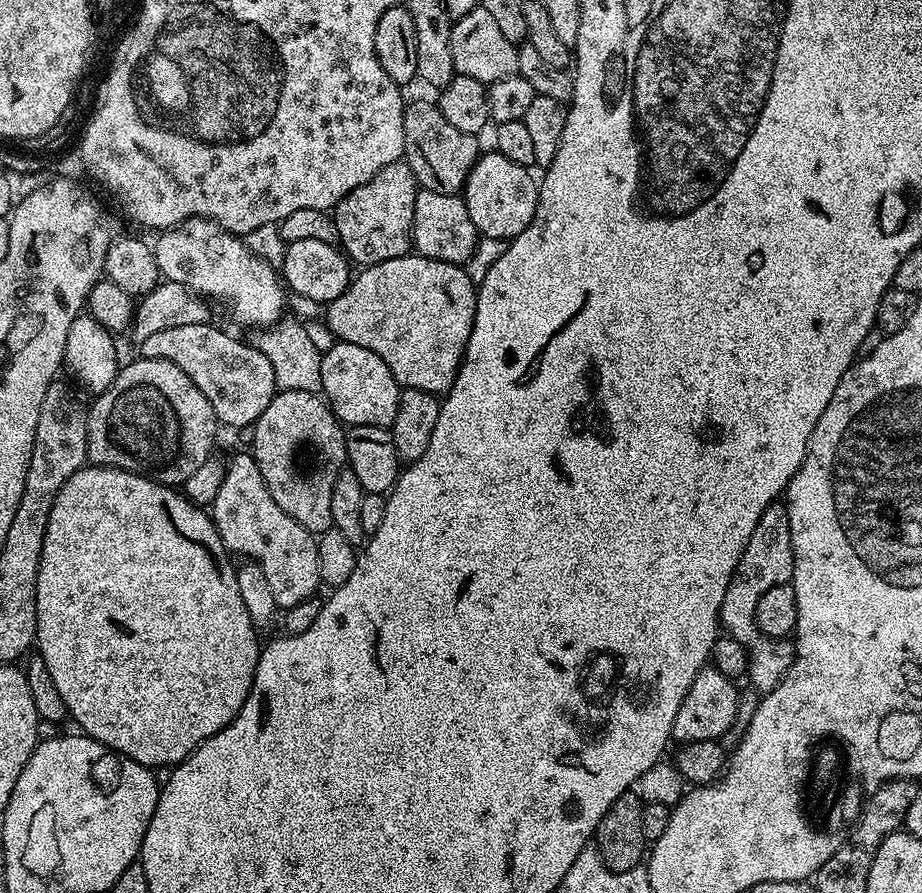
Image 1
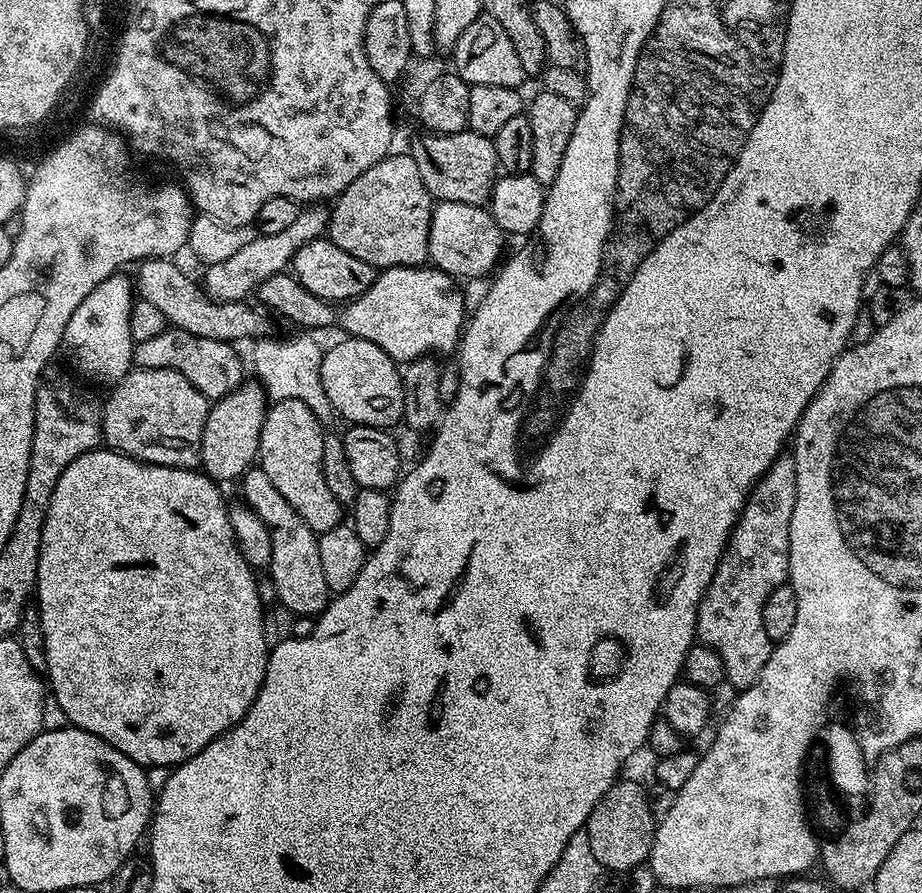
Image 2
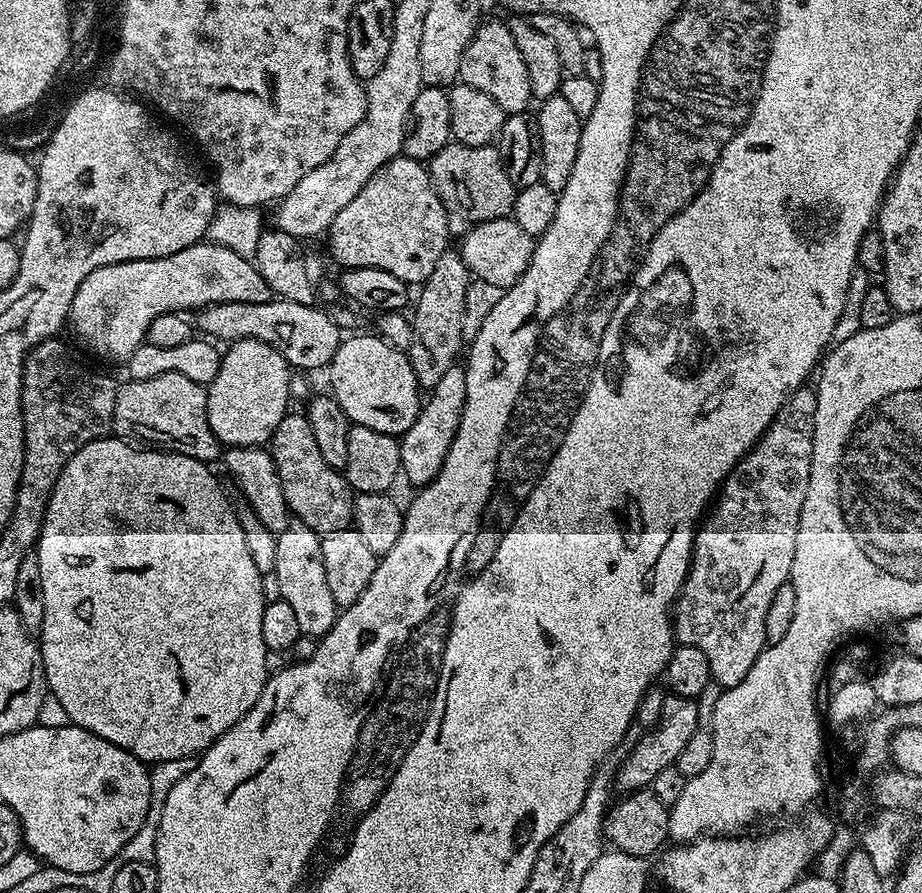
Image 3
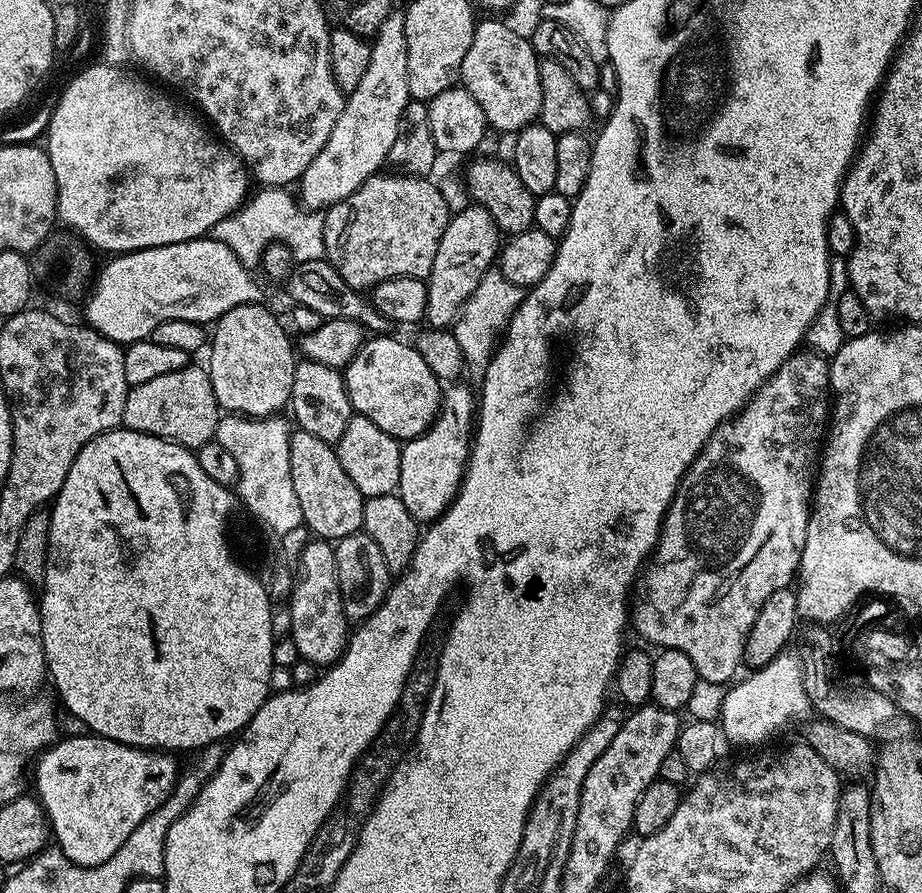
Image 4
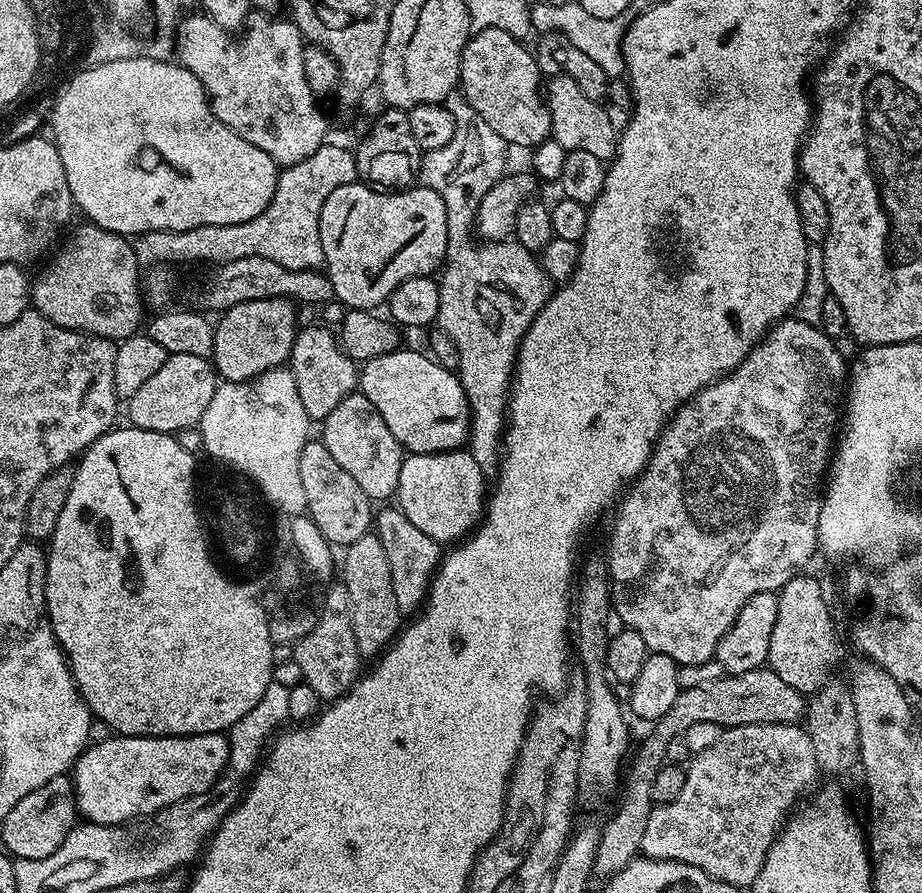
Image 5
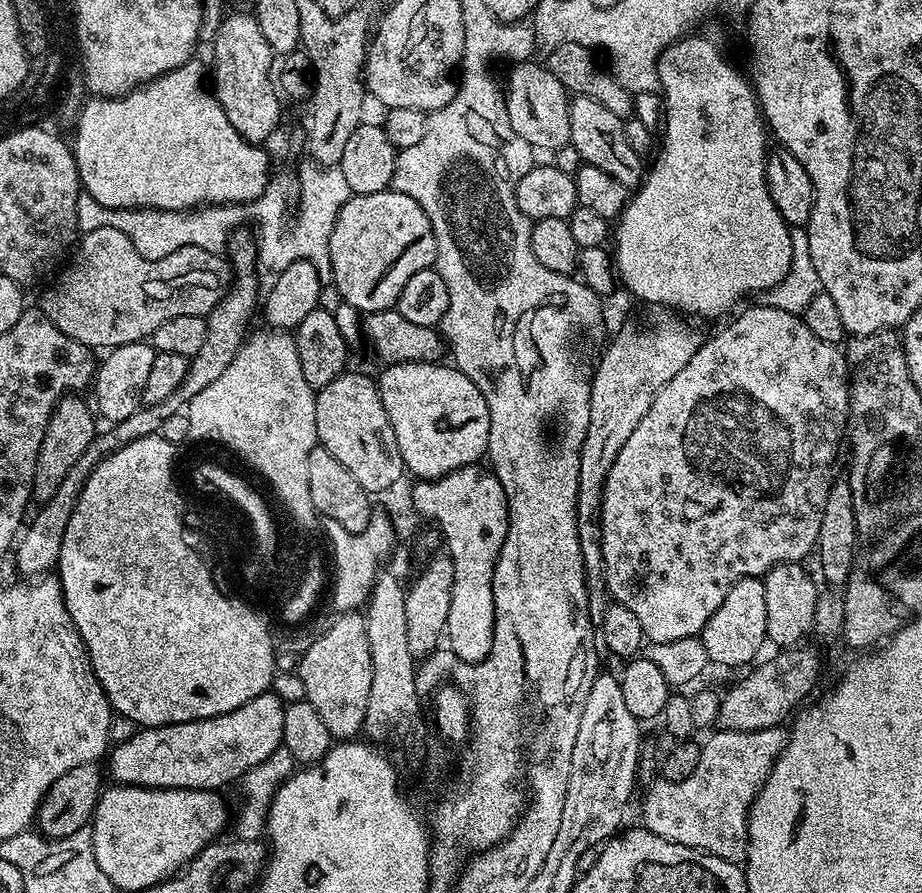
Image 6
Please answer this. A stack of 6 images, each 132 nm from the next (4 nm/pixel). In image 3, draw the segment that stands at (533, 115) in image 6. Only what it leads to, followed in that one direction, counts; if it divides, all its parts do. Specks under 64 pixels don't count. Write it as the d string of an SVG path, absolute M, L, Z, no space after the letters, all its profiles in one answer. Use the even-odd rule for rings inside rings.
M485 19L478 25L470 46L466 46L466 54L462 54L459 79L482 90L482 94L490 94L490 98L494 98L506 114L525 111L528 103L534 100L530 74L526 74L526 62L522 62L522 54L518 54L512 31L503 19Z

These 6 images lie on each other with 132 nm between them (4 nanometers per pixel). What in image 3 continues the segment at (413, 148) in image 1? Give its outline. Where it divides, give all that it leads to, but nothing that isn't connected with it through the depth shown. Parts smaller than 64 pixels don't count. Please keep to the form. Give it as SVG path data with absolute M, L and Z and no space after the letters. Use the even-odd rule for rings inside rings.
M449 142L432 156L430 175L438 198L453 217L461 216L472 224L511 217L518 189L510 182L510 174L506 174L499 147L487 144L471 148Z

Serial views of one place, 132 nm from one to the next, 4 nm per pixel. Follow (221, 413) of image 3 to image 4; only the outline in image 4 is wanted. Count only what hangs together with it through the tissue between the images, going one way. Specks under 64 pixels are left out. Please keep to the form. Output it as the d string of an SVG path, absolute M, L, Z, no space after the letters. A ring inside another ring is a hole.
M263 303L234 306L234 310L226 310L226 314L222 314L211 329L206 367L210 382L214 386L216 403L225 413L263 418L275 416L289 407L294 386L294 370L298 363L294 340L288 337L288 332L280 325L279 318L270 309L264 307Z

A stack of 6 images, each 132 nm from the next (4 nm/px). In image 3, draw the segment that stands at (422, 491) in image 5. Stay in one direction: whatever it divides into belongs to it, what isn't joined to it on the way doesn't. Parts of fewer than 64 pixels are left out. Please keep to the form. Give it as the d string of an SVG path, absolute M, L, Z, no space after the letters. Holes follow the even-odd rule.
M454 366L442 374L442 382L431 389L432 396L423 401L418 418L410 430L406 430L400 440L400 467L403 479L415 486L431 484L433 478L442 470L446 454L456 437L460 419L466 406L466 374L464 368Z

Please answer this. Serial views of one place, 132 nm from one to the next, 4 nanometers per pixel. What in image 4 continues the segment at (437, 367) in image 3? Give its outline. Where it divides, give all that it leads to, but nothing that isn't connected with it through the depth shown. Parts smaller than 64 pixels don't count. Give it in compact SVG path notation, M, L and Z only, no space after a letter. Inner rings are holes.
M472 202L467 208L461 208L451 213L446 230L442 234L442 242L438 242L438 254L434 254L434 266L426 278L428 293L426 294L424 320L429 329L451 329L455 325L470 294L474 294L474 290L478 290L478 282L482 282L484 275L497 263L498 253L502 247L500 239L502 240L502 236L494 218L482 205Z

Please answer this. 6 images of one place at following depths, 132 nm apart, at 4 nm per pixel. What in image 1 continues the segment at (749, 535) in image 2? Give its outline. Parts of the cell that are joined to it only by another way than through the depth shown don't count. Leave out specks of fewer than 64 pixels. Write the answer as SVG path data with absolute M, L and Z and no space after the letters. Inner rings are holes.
M773 502L764 511L762 518L758 518L758 526L754 526L754 534L750 534L750 542L726 590L726 598L722 598L720 624L727 635L744 644L745 650L748 651L746 680L760 694L778 687L796 660L796 646L791 639L770 640L760 633L756 625L758 598L762 598L762 594L766 594L770 586L787 584L791 581L795 557L787 507L783 503Z

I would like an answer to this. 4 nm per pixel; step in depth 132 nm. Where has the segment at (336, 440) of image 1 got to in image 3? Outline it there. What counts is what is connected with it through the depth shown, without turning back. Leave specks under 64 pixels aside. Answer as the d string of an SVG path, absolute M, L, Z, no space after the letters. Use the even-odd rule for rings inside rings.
M289 411L288 415L282 418L282 422L278 422L278 430L274 430L270 441L270 451L282 486L282 494L288 503L289 513L295 519L310 526L310 530L319 532L321 537L347 529L353 523L352 501L354 493L343 475L337 469L332 468L326 462L326 458L322 458L322 453L318 450L318 441L314 439L314 430L310 430L310 422L303 411Z

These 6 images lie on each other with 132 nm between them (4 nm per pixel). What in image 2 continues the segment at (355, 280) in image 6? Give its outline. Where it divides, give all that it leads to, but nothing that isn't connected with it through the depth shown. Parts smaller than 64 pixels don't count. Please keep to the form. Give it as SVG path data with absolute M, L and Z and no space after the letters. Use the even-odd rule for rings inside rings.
M389 154L335 197L327 235L346 254L370 262L377 270L418 268L429 263L428 243L434 201L411 154Z

